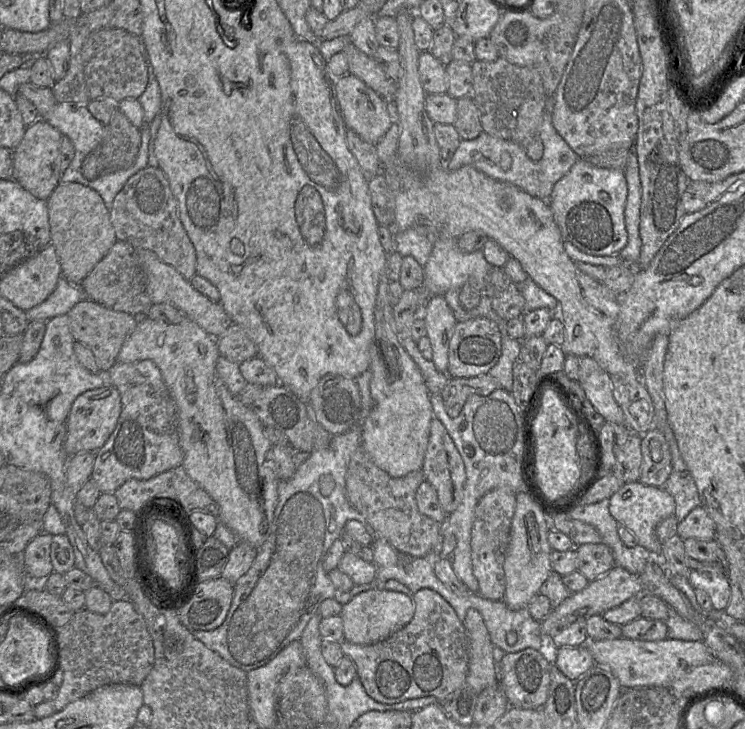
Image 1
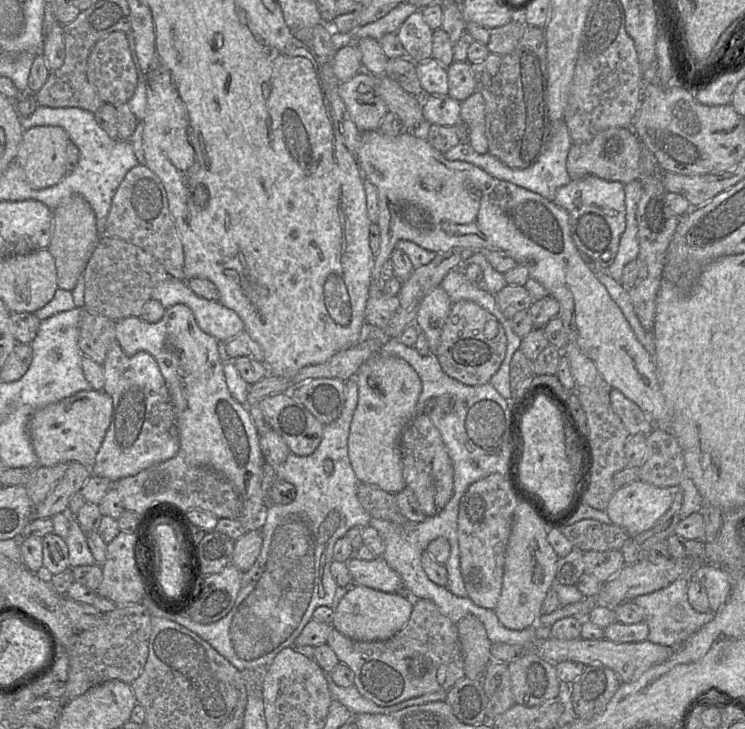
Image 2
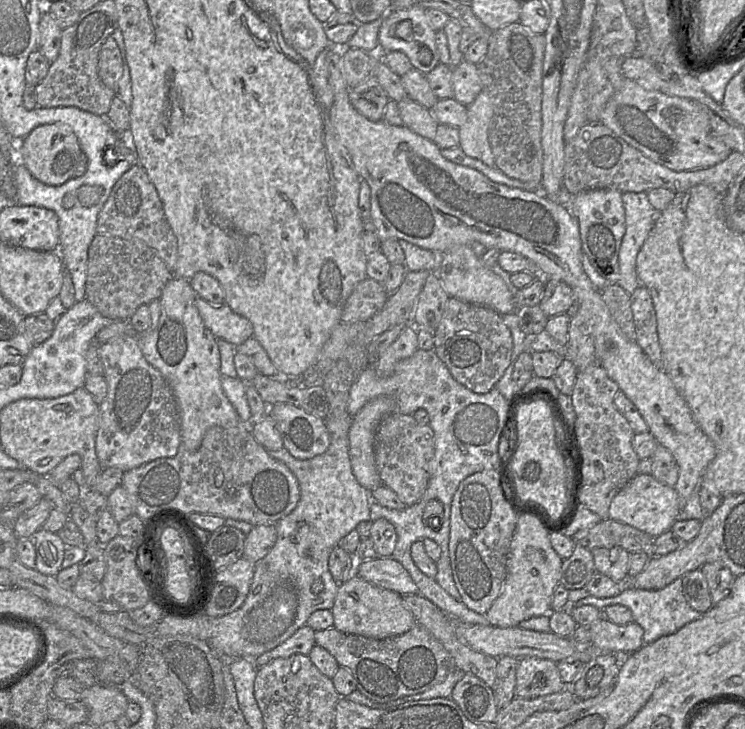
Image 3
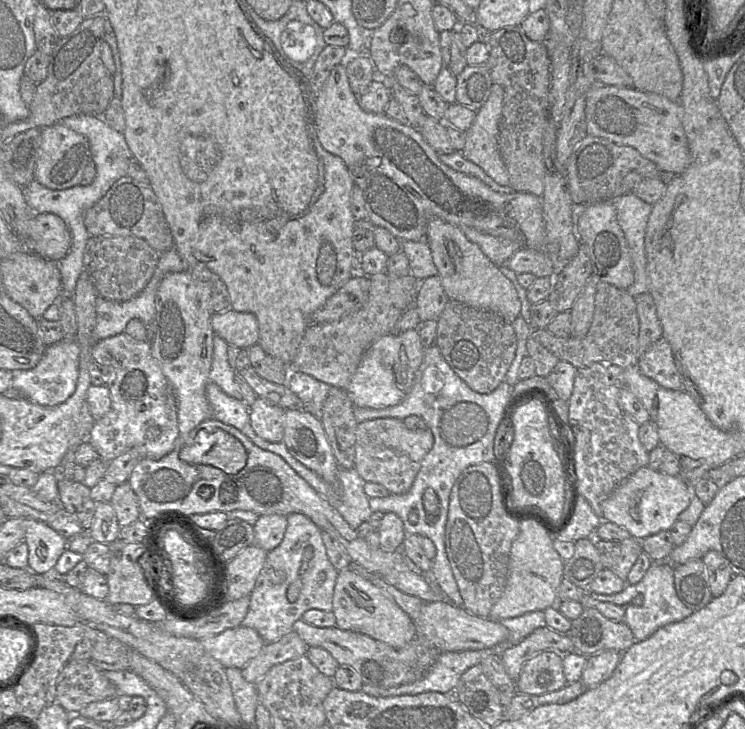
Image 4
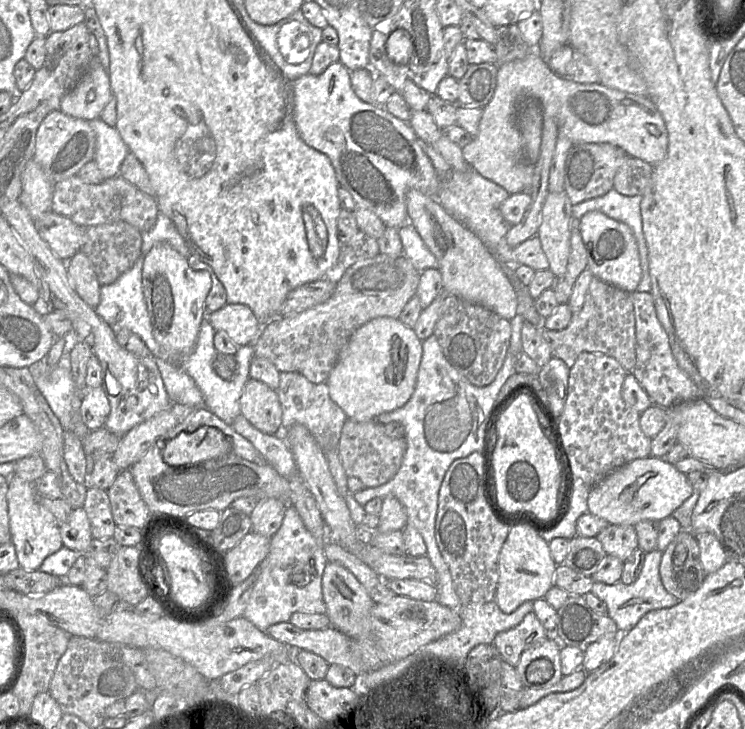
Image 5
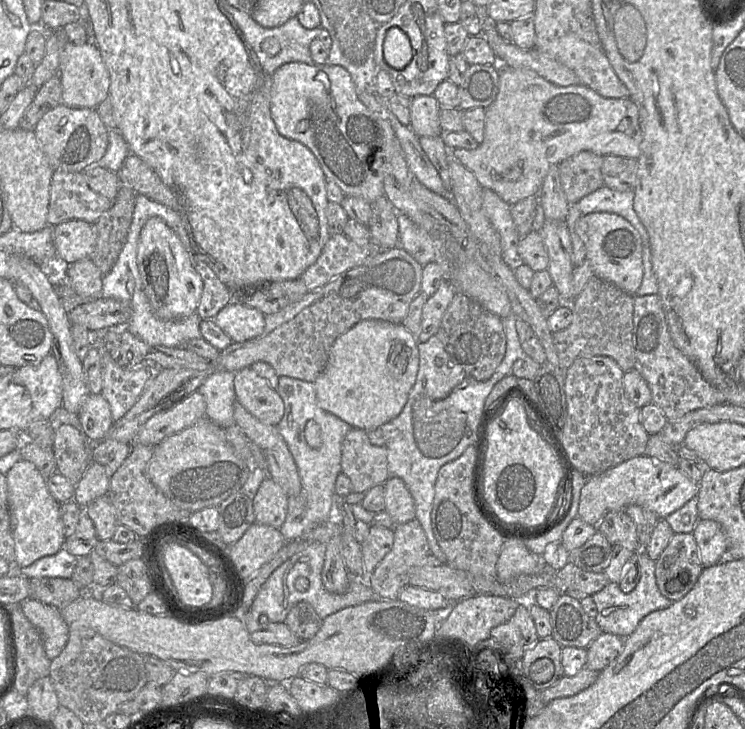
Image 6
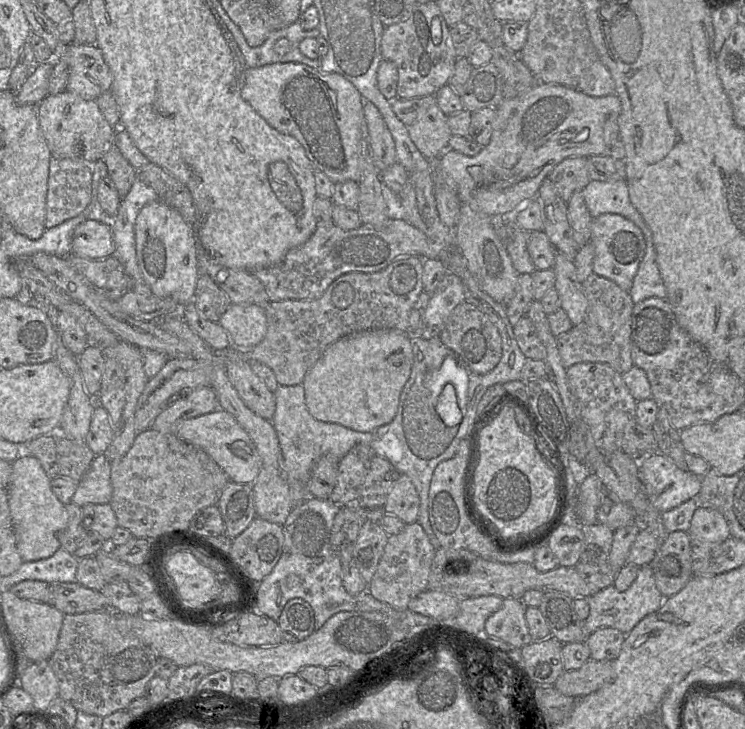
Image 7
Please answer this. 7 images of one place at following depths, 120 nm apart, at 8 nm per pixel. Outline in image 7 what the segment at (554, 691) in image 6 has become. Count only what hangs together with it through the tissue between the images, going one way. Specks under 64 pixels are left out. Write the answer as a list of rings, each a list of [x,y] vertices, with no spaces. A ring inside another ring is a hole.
[[[588,659],[582,667],[565,671],[554,687],[563,695],[582,698],[599,690],[613,678],[613,661]]]

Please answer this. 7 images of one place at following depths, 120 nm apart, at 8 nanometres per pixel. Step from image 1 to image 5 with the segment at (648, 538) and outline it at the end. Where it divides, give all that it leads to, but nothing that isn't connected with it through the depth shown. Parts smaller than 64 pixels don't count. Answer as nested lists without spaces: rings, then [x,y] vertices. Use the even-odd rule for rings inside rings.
[[[648,456],[623,465],[592,487],[587,500],[588,512],[612,525],[635,526],[642,520],[661,521],[671,516],[693,492],[687,474],[665,458]]]

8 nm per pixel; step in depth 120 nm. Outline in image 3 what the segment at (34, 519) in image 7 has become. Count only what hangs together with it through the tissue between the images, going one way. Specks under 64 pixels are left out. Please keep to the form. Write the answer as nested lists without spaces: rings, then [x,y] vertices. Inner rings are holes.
[[[40,528],[32,537],[36,549],[35,569],[42,574],[56,576],[61,570],[66,546],[57,535]]]

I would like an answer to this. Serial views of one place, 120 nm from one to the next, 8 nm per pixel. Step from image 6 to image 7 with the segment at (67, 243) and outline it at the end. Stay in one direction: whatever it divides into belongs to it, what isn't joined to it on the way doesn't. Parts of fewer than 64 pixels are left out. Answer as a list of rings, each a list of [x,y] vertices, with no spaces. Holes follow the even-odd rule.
[[[86,220],[76,226],[71,242],[71,254],[86,259],[112,256],[115,245],[111,227],[102,221]]]

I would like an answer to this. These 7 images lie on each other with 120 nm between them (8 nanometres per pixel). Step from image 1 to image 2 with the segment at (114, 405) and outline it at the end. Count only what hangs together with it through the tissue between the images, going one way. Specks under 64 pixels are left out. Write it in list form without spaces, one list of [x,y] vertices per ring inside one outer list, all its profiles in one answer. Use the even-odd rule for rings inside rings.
[[[103,390],[80,391],[38,409],[30,417],[28,432],[40,466],[79,462],[91,469],[111,422],[112,398]]]

